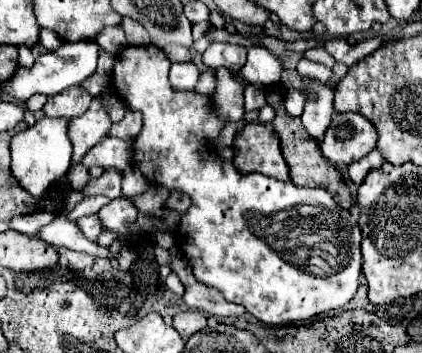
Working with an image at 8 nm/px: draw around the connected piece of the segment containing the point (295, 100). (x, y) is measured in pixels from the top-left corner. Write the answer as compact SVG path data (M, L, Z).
M291 90L287 96L285 96L285 108L291 116L301 116L303 112L303 104L305 104L305 98L301 98L301 94L295 94L295 90Z

